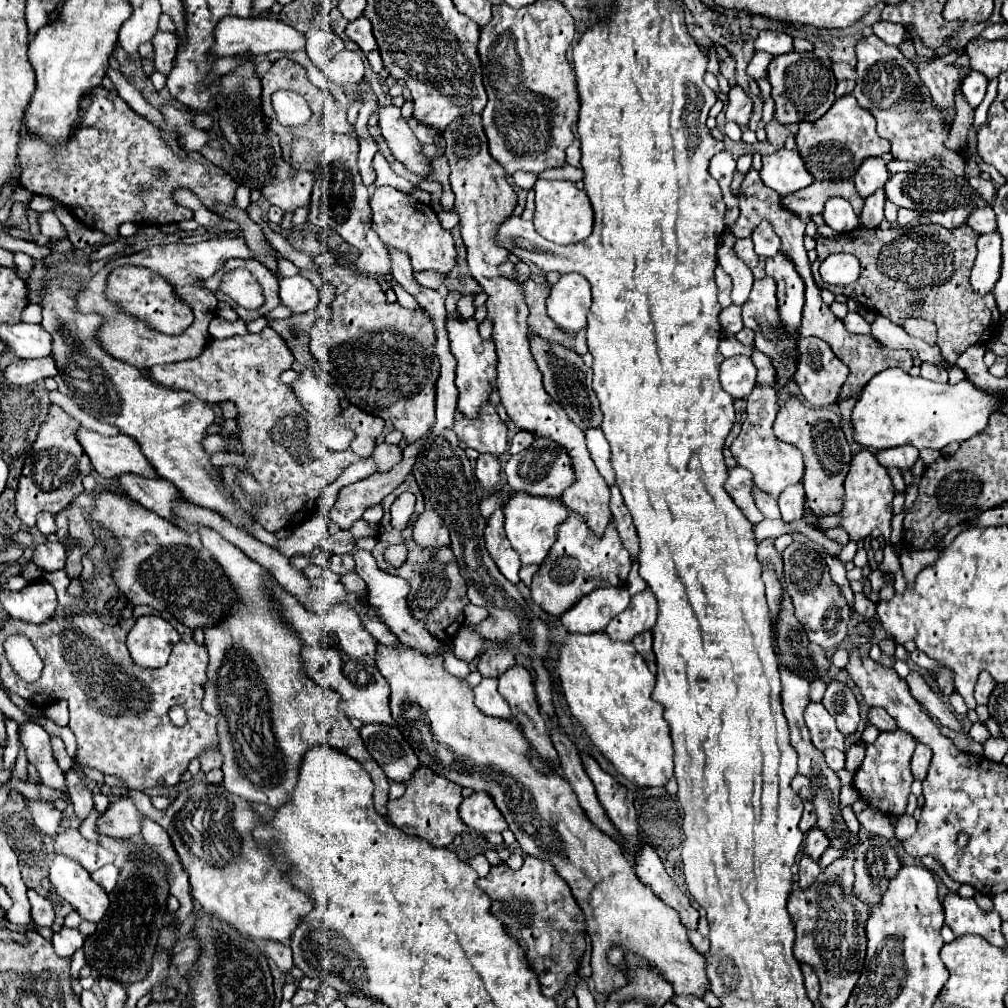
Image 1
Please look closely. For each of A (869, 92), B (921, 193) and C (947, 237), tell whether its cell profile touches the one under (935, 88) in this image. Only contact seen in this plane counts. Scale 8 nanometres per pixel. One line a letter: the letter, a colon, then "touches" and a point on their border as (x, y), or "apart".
A: touches (929, 92)
B: apart
C: apart

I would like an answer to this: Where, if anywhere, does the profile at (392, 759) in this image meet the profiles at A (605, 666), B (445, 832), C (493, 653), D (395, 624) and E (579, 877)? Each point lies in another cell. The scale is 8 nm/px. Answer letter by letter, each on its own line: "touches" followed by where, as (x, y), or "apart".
A: apart
B: touches (413, 775)
C: apart
D: apart
E: touches (409, 744)

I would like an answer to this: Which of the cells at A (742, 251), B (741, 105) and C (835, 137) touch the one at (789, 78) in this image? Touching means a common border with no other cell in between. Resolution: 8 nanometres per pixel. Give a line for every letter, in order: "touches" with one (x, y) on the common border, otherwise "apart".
A: apart
B: apart
C: touches (821, 115)

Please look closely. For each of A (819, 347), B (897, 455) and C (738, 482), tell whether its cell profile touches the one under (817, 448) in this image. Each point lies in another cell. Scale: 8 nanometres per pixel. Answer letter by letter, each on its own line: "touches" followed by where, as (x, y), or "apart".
A: touches (819, 407)
B: apart
C: apart

